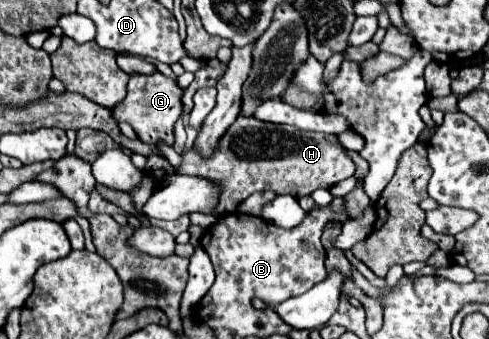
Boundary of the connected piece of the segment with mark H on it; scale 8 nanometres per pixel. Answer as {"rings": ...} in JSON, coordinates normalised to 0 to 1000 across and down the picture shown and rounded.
{"rings":[[[489,345],[452,410],[431,469],[411,469],[395,440],[374,457],[366,499],[378,516],[407,516],[452,546],[440,634],[468,634],[501,581],[554,558],[562,575],[595,575],[603,587],[636,575],[652,555],[677,558],[693,534],[722,522],[726,481],[685,398],[632,392],[595,369],[558,369],[521,345]]]}

